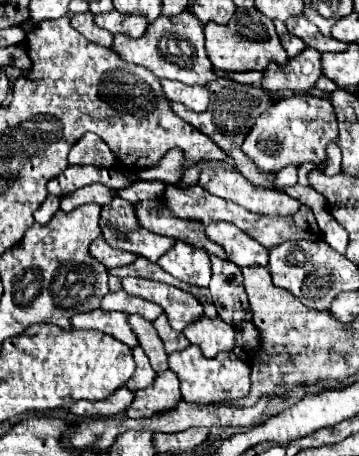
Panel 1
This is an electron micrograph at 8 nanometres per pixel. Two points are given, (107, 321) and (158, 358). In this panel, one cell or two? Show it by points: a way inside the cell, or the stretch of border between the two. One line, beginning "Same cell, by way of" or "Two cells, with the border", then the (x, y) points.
Two cells, with the border (128, 315), (129, 327), (132, 329), (133, 335), (136, 335), (138, 344)

